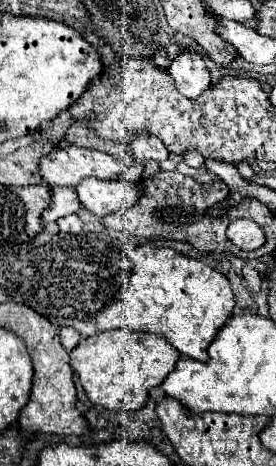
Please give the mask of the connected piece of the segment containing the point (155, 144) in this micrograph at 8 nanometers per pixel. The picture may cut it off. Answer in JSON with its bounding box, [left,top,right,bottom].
[130,136,168,166]

